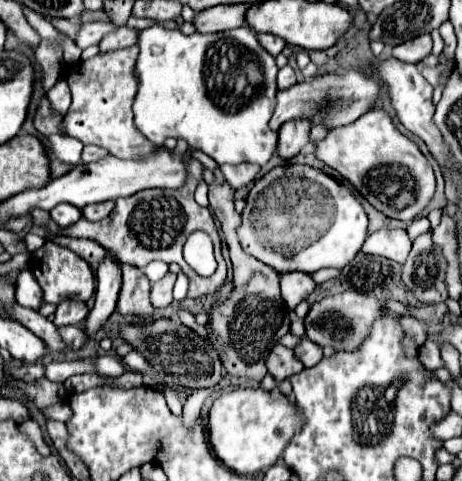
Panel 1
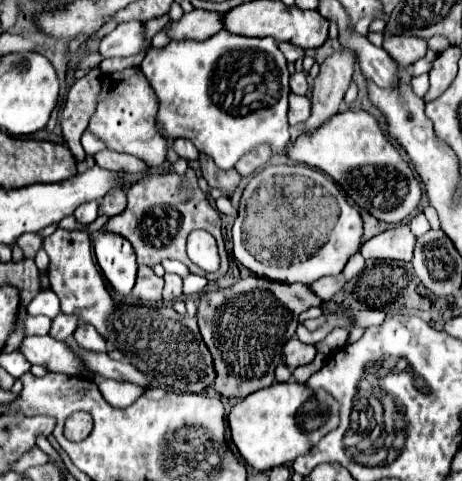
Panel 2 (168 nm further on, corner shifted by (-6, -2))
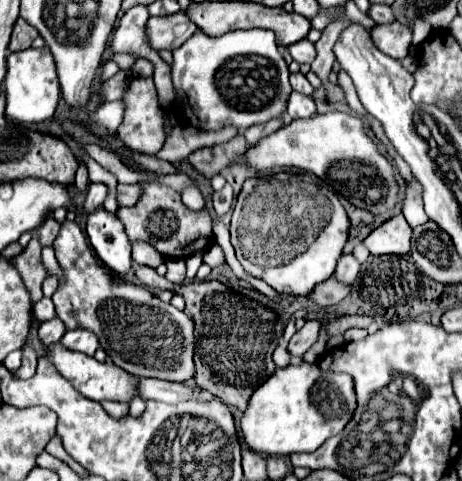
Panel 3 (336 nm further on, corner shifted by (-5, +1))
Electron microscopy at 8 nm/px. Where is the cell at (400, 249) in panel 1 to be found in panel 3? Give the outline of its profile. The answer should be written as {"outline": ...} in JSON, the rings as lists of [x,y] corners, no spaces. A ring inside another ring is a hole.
{"outline":[[[397,214],[391,220],[383,222],[379,228],[375,228],[363,240],[363,244],[373,256],[381,256],[381,254],[403,256],[411,248],[411,226],[405,222],[401,214]]]}

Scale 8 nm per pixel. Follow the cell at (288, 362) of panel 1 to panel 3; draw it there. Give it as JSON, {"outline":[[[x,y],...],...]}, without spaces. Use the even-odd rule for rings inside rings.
{"outline":[[[307,320],[305,326],[289,340],[289,352],[293,358],[303,358],[303,354],[317,342],[319,338],[319,320]]]}

